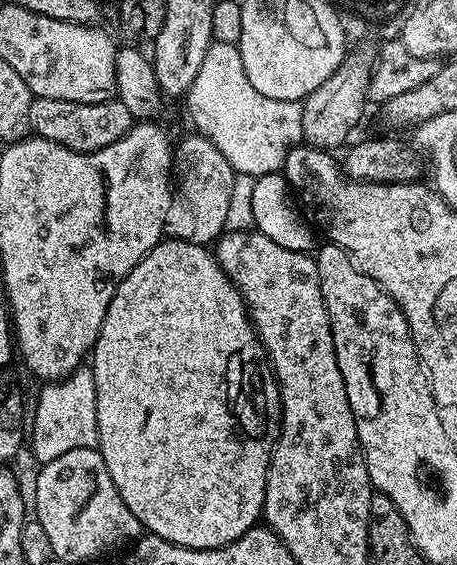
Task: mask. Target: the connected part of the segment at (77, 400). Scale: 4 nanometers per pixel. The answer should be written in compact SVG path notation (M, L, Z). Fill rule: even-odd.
M82 365L65 378L46 382L42 386L31 436L33 455L38 464L55 461L55 457L63 457L63 453L71 453L71 449L96 448L98 437L97 390L92 366Z

